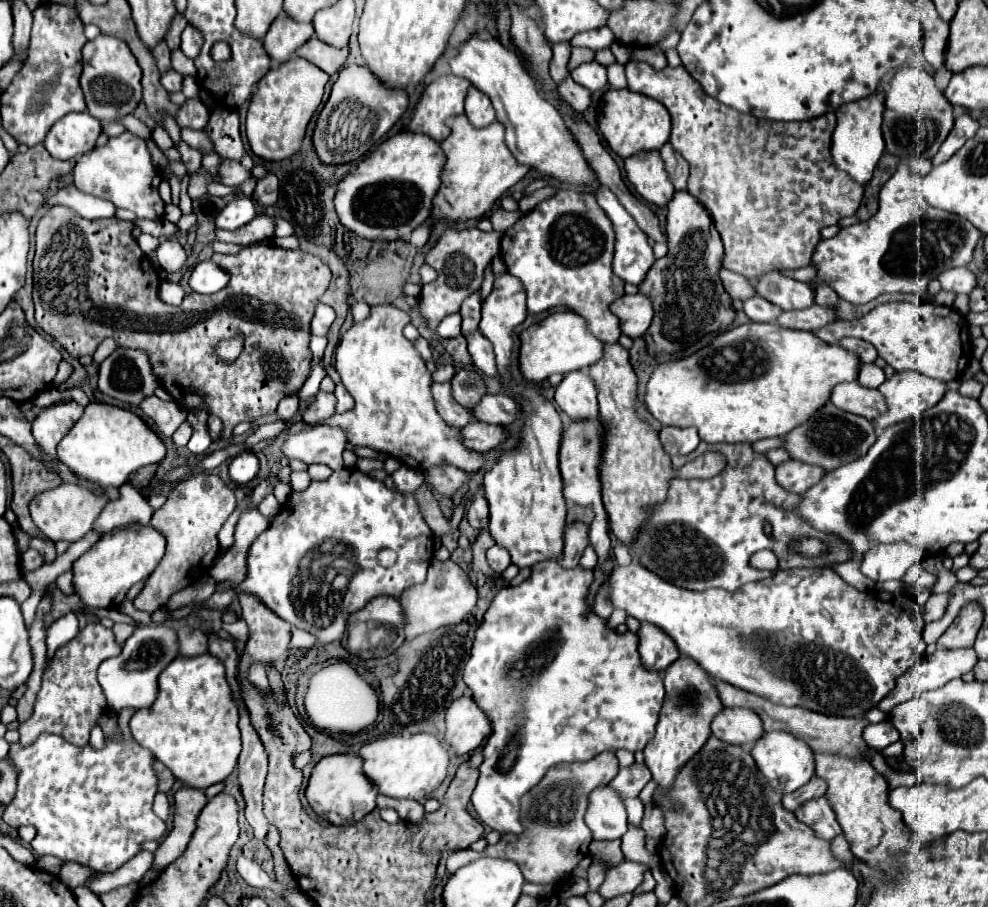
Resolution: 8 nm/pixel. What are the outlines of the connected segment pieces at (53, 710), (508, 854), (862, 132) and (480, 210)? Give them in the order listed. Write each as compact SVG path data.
M100 622L86 624L86 628L80 630L76 638L60 646L54 654L54 660L50 662L50 668L42 676L42 688L36 694L32 716L18 728L22 746L32 744L32 740L36 740L42 732L60 734L66 742L74 746L86 746L92 726L106 710L104 694L96 680L96 670L100 662L118 654L120 646L116 644L112 630L104 628Z
M602 752L588 762L572 762L558 764L548 770L546 778L542 778L540 786L528 792L524 798L524 826L528 826L528 834L524 838L504 838L496 846L486 846L486 856L514 860L526 882L536 884L566 884L568 872L578 866L578 862L588 854L588 846L592 842L590 828L584 824L584 812L588 808L588 794L592 788L600 784L608 784L620 766L612 752Z
M876 94L876 96L856 100L856 102L848 102L840 110L836 110L838 124L832 134L830 156L832 156L834 166L846 172L860 186L864 186L872 178L872 172L884 152L884 140L882 140L882 130L880 130L882 110L884 110L882 102L884 102L884 94Z
M466 114L448 120L452 134L442 140L446 152L446 166L442 174L442 186L434 198L432 216L438 220L478 220L484 212L492 208L492 204L510 190L516 182L520 182L530 166L520 164L514 154L506 146L506 130L504 124L494 120L484 128L474 128L468 122Z

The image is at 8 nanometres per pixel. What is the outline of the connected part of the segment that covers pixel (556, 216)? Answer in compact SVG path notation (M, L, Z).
M558 190L556 196L540 202L510 228L502 260L506 270L522 282L530 314L568 306L586 318L590 332L598 340L610 344L618 342L622 332L620 320L608 308L616 298L624 296L624 282L612 274L614 242L614 226L592 194Z

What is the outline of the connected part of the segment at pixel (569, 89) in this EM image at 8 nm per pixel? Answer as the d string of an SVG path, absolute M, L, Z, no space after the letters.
M570 78L564 80L560 86L558 86L558 92L560 96L564 96L564 100L576 110L576 112L586 112L592 104L592 92L590 90L584 90L580 84L572 82Z

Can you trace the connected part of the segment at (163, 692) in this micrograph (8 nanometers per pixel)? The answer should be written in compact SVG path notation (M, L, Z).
M202 654L194 658L174 658L158 678L156 702L150 708L138 710L132 716L130 732L140 746L152 750L152 754L156 754L156 758L166 768L170 768L170 772L184 784L206 790L208 786L226 780L236 766L242 744L238 730L238 710L236 702L232 702L232 692L224 674L224 664L218 658L212 658L212 654Z

